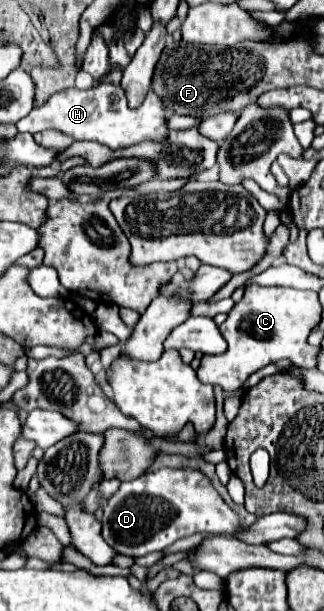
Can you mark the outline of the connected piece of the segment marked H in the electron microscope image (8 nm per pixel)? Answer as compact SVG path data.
M102 83L94 89L88 91L78 91L76 87L64 89L56 95L52 95L44 105L38 105L32 109L28 117L16 123L20 133L38 133L46 129L56 129L64 135L70 135L76 141L96 141L102 143L110 149L122 149L136 145L138 141L146 139L158 139L166 137L168 127L166 127L166 109L158 95L154 91L148 93L146 101L138 109L130 109L126 103L124 89L114 83Z

